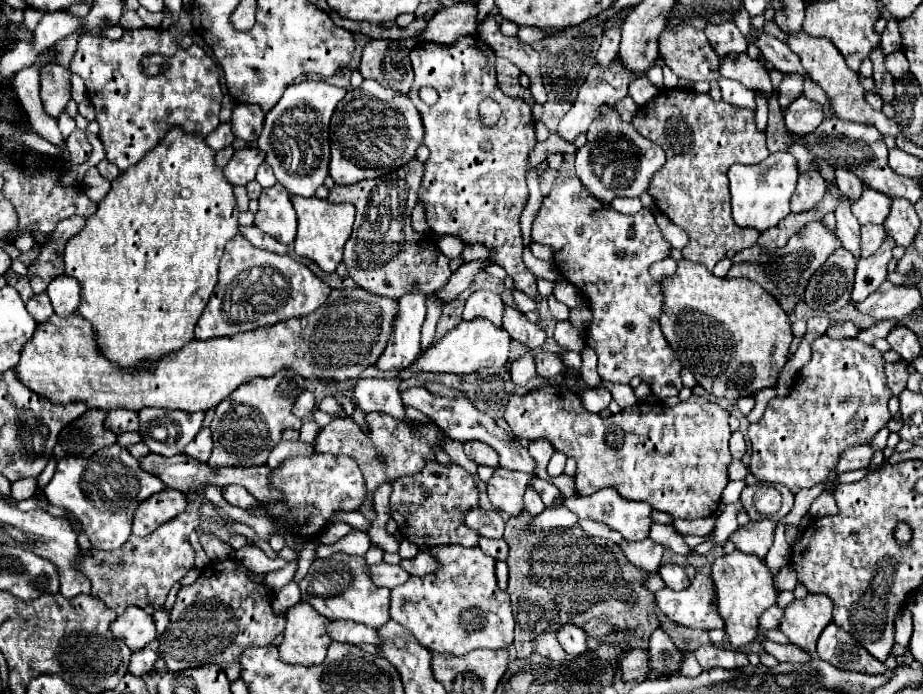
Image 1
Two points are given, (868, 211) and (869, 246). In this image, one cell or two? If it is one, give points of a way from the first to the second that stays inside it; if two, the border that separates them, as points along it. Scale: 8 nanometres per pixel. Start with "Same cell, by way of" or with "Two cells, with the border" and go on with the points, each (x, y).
Two cells, with the border (861, 225), (869, 223), (883, 225)

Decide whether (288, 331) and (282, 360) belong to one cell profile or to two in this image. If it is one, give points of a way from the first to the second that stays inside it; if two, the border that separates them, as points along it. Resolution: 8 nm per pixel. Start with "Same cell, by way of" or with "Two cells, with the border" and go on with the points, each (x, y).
Same cell, by way of (291, 346)

